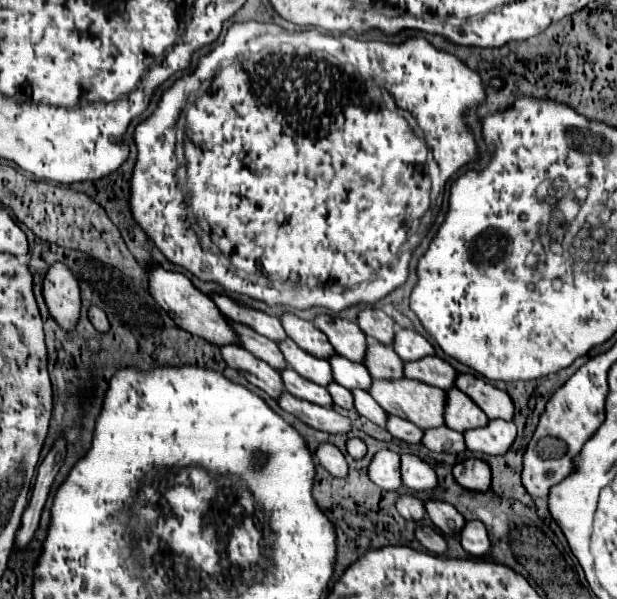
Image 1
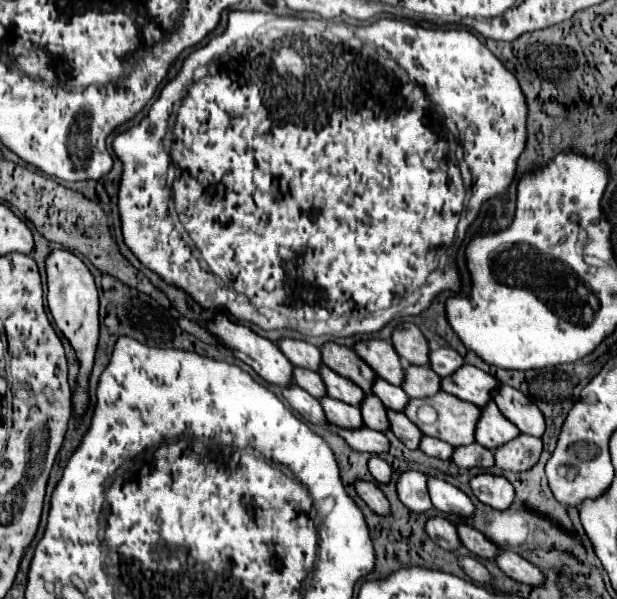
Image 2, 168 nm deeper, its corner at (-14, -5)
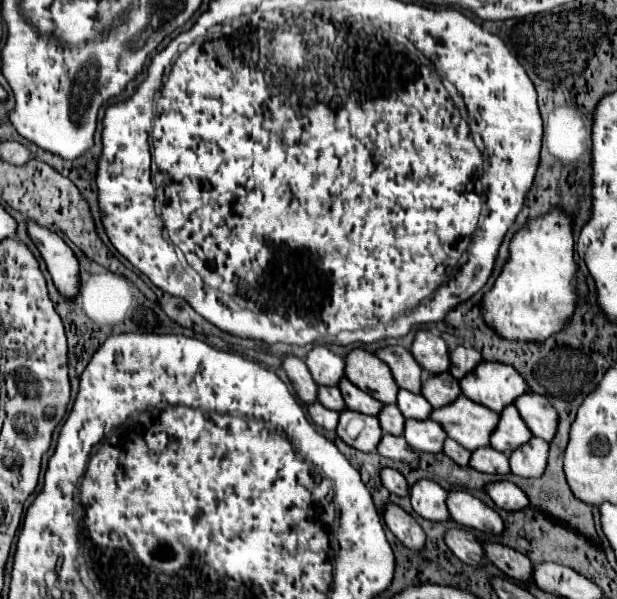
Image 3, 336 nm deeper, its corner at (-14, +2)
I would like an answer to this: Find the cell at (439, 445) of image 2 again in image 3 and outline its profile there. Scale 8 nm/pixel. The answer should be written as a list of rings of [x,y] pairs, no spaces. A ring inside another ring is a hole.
[[[448,439],[448,441],[444,441],[444,449],[442,449],[442,453],[444,455],[448,455],[450,459],[454,459],[458,465],[468,465],[468,459],[470,459],[470,451],[468,449],[464,449],[462,445],[458,445],[456,441],[452,441],[452,439]]]

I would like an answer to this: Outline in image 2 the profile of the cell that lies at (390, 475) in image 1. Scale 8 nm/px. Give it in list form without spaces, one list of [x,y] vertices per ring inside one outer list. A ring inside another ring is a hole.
[[[414,470],[402,472],[398,480],[398,496],[402,504],[416,514],[424,514],[432,508],[432,500],[430,500],[426,482],[428,482],[426,474],[420,474]]]

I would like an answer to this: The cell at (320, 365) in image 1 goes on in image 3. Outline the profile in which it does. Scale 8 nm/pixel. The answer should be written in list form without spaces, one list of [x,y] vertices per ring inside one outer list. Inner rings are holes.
[[[344,377],[344,381],[340,381],[338,389],[340,389],[340,393],[344,393],[344,401],[346,401],[348,409],[360,411],[366,415],[378,415],[380,413],[380,409],[382,409],[380,401],[376,401],[374,397],[364,393],[362,389],[356,389],[356,385],[352,385],[346,377]]]

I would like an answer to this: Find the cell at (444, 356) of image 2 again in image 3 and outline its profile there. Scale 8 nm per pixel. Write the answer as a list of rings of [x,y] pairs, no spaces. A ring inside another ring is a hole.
[[[456,347],[450,351],[450,373],[452,373],[452,377],[462,379],[464,373],[474,369],[480,361],[482,361],[482,355],[478,351],[466,349],[466,347]]]

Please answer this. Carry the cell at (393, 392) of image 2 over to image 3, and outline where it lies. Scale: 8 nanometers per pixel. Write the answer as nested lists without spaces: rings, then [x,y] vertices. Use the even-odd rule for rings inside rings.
[[[398,389],[396,405],[404,417],[414,417],[414,419],[428,419],[428,413],[432,411],[432,405],[422,395],[408,393],[406,389]]]

